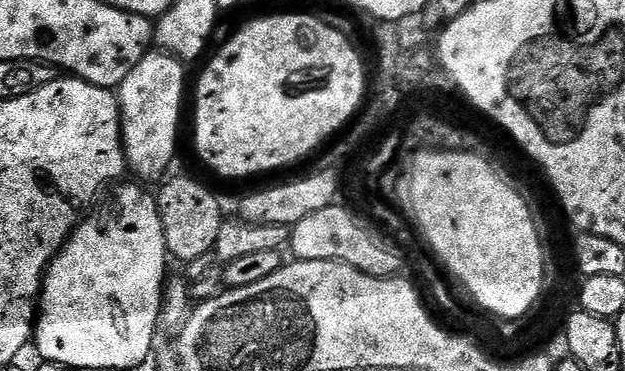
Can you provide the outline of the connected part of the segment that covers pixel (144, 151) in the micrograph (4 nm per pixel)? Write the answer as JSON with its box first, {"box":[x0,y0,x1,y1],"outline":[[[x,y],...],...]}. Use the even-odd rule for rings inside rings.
{"box":[119,50,185,181],"outline":[[[149,50],[119,87],[120,143],[125,144],[123,155],[128,171],[142,176],[137,177],[142,181],[160,181],[177,152],[177,127],[181,124],[181,103],[185,100],[185,68],[177,57]]]}

